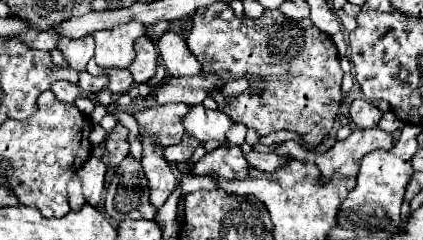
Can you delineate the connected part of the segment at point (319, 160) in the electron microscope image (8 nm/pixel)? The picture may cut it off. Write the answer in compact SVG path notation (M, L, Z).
M361 129L353 131L347 139L337 141L331 149L325 153L315 153L301 149L299 143L285 141L285 155L291 155L299 161L311 161L321 171L321 183L327 183L333 179L333 175L343 177L357 177L359 171L359 159L373 149L387 149L393 147L393 135L385 133L381 129Z

